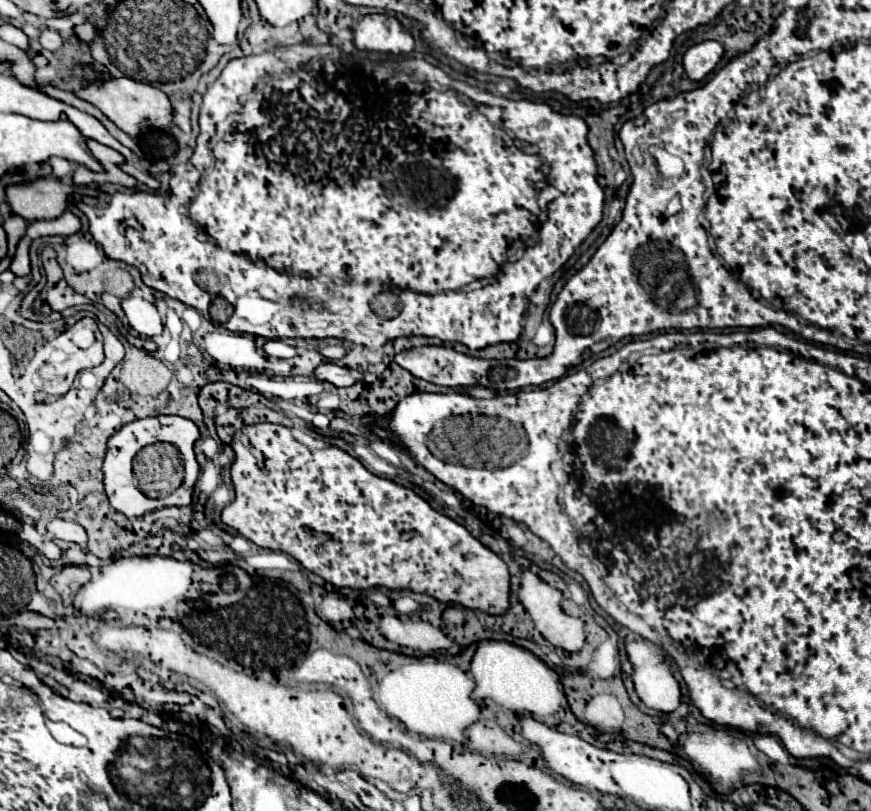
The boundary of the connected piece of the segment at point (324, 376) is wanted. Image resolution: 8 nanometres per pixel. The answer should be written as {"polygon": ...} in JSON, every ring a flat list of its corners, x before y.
{"polygon":[[331,362,321,364,315,370,315,378,317,380,327,380,335,386,353,386,357,382,357,378,351,376,349,368,343,368,343,366,337,366,337,364,331,364]]}

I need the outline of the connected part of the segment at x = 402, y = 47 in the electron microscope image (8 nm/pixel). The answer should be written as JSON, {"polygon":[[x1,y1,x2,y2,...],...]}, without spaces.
{"polygon":[[367,14,355,26,355,46,363,50,409,54,415,46,415,38,395,16]]}

